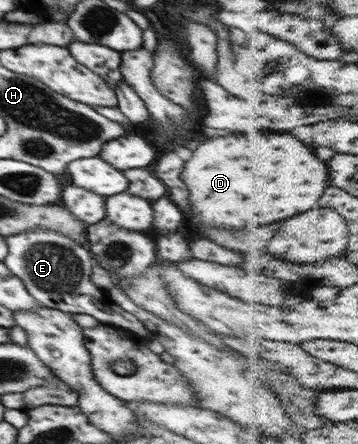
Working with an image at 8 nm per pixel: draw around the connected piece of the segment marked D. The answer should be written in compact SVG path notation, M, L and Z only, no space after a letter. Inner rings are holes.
M267 128L261 130L259 134L251 132L251 134L209 138L195 148L193 156L187 160L183 168L183 182L187 184L191 196L191 212L197 218L197 222L201 222L203 212L203 224L231 226L231 228L265 226L313 211L333 184L331 180L329 164L317 156L311 144L305 144L293 134L279 134Z

